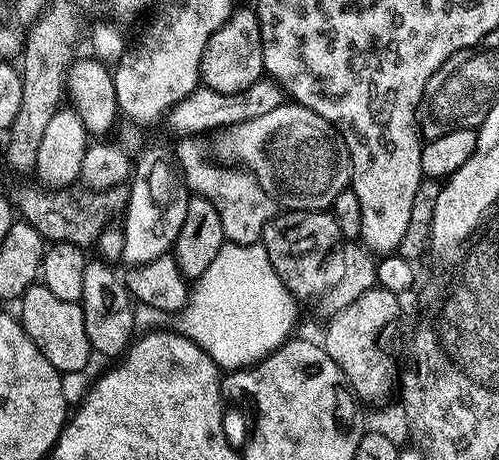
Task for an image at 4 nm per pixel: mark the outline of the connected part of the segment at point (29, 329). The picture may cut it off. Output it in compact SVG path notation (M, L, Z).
M35 284L24 291L20 305L20 321L27 336L32 344L36 344L36 348L40 348L40 352L44 352L44 356L48 356L48 364L52 364L52 368L56 368L59 374L78 374L89 364L92 351L88 332L84 332L84 312L79 303L60 300L60 296L48 292L46 286Z

